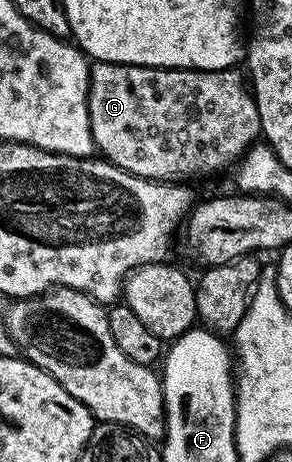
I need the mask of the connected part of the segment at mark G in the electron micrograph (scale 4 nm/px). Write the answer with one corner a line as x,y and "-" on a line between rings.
93,60
90,65
88,82
88,122
92,132
92,144
102,152
103,160
110,161
118,168
132,173
135,177
144,177
148,181
167,181
169,183
188,179
191,173
212,173
215,169
231,170
245,153
257,144
261,136
260,116
256,98
252,96
249,82
239,68
231,69
156,69
153,65
123,65
113,61

